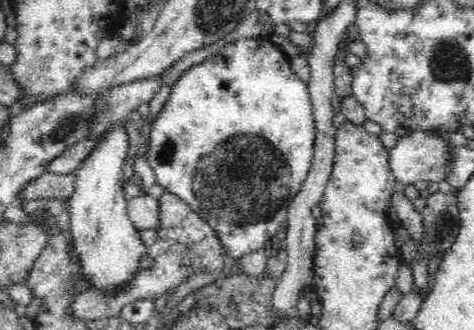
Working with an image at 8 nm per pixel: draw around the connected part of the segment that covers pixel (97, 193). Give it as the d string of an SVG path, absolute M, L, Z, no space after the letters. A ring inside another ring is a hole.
M120 124L120 126L112 127L109 131L106 131L100 138L98 138L95 147L92 149L90 154L86 155L86 158L78 165L78 168L73 172L75 174L75 189L74 192L70 195L70 198L67 200L69 204L69 218L70 218L70 230L71 236L73 236L73 248L76 254L78 255L78 261L80 261L80 274L82 278L89 279L93 286L92 289L100 289L102 293L109 293L113 291L116 287L125 287L137 273L138 262L142 256L147 255L147 247L140 239L139 230L136 230L134 224L130 220L130 217L127 213L127 200L124 197L123 181L122 176L124 176L124 162L126 162L126 154L128 154L128 148L130 148L130 140L128 139L128 134L126 133L125 124Z

